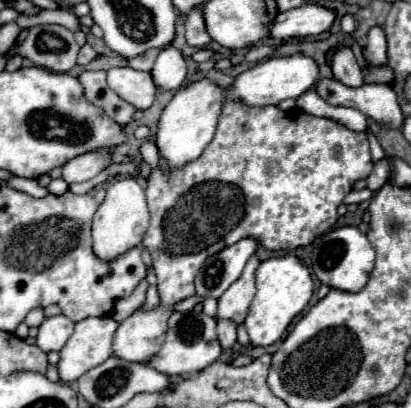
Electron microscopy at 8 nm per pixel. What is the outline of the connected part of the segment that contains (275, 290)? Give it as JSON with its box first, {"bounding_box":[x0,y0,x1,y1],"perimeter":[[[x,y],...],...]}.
{"bounding_box":[245,255,313,347],"perimeter":[[[295,255],[271,257],[271,259],[263,261],[255,271],[255,279],[257,279],[257,293],[251,301],[251,309],[245,319],[245,327],[247,327],[253,347],[257,347],[257,345],[267,347],[267,345],[273,345],[275,341],[279,341],[283,337],[283,333],[287,331],[289,323],[293,321],[293,317],[299,315],[307,307],[307,303],[313,295],[313,279],[311,279],[311,273],[305,267],[305,263],[301,259],[297,259]]]}

